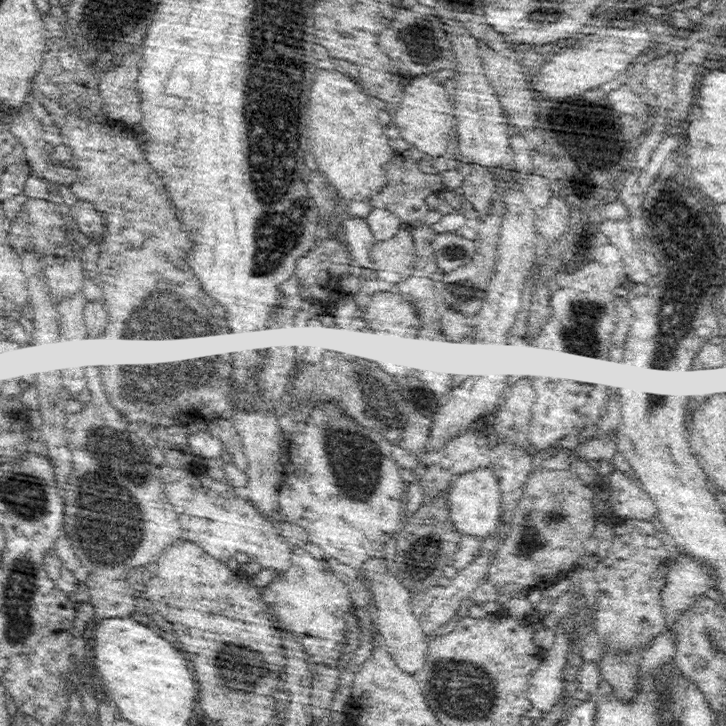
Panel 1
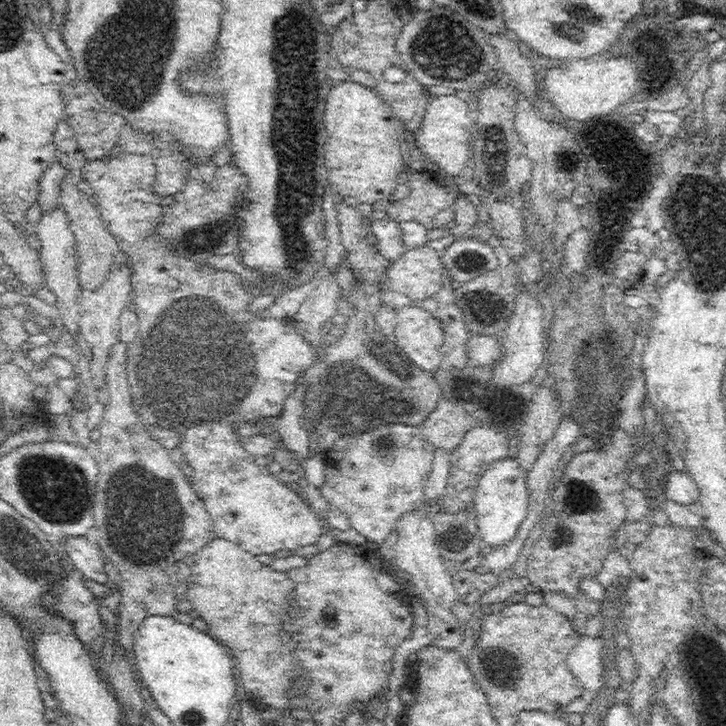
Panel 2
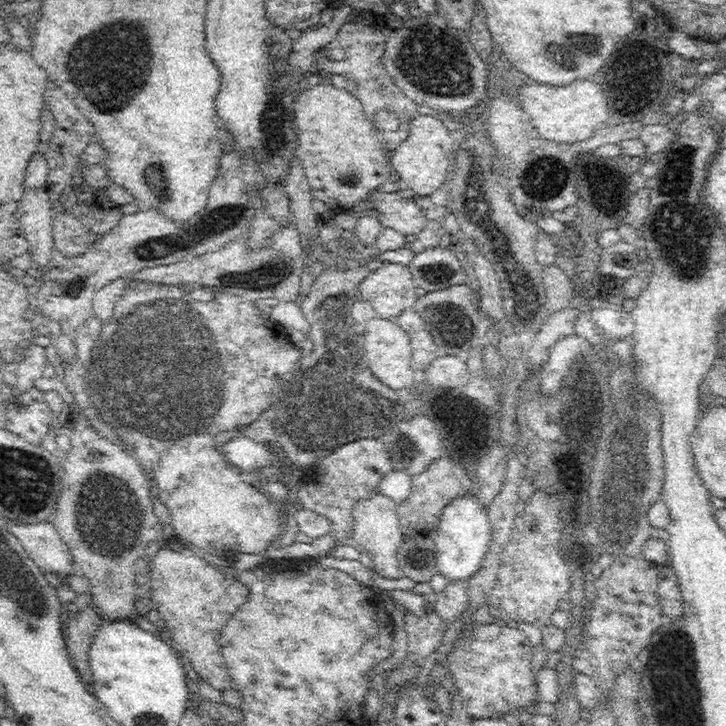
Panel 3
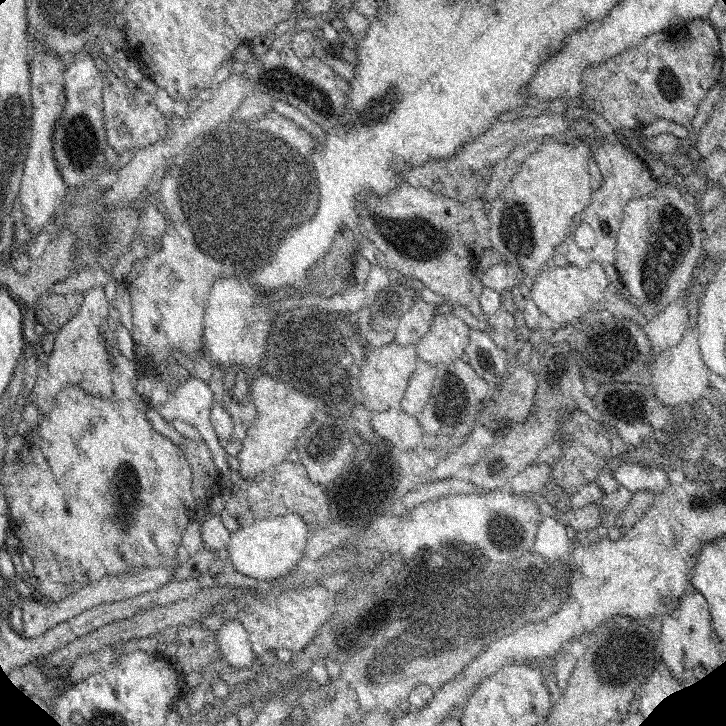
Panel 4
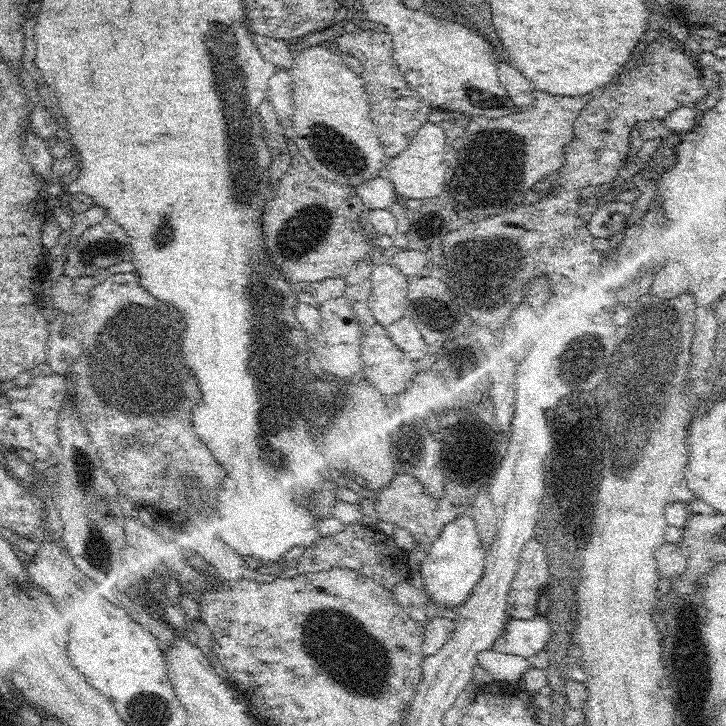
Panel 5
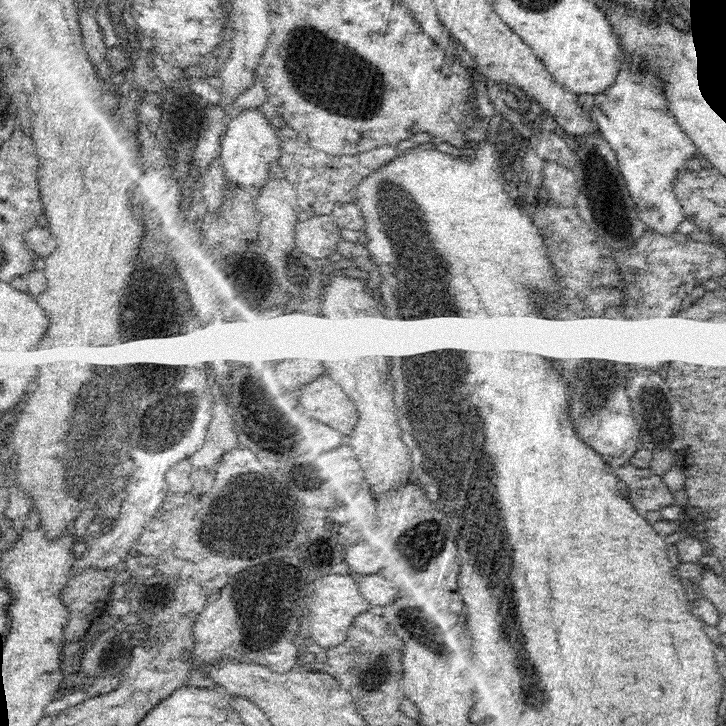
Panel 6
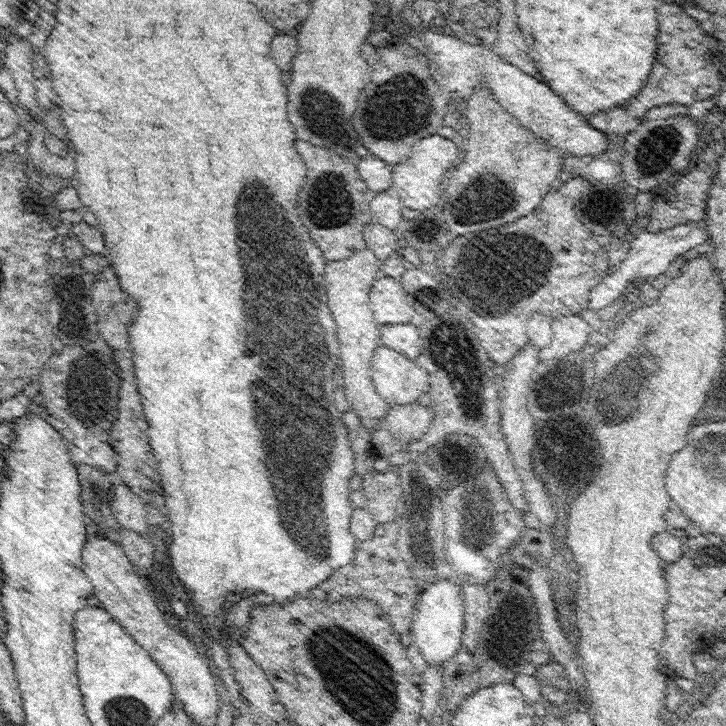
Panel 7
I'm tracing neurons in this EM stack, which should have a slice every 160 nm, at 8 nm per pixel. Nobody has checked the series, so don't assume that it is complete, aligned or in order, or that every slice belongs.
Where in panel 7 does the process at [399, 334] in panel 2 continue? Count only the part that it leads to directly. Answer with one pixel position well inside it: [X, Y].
[398, 379]

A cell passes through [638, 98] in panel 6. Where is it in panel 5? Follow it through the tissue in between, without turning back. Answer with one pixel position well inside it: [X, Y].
[54, 568]

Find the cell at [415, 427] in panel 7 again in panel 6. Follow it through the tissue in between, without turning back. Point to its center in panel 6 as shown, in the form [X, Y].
[292, 373]

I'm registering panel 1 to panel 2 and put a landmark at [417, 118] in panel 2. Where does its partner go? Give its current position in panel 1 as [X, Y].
[397, 107]

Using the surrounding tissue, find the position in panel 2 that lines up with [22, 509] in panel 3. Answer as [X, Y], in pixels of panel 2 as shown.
[56, 510]

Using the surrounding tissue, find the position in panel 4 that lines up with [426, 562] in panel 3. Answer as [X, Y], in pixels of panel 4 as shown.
[247, 525]

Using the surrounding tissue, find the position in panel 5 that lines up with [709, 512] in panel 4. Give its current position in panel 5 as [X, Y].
[684, 176]

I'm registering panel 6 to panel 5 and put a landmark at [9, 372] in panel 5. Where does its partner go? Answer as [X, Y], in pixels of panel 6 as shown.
[705, 314]

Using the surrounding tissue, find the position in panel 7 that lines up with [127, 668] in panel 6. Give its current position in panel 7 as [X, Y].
[637, 134]

